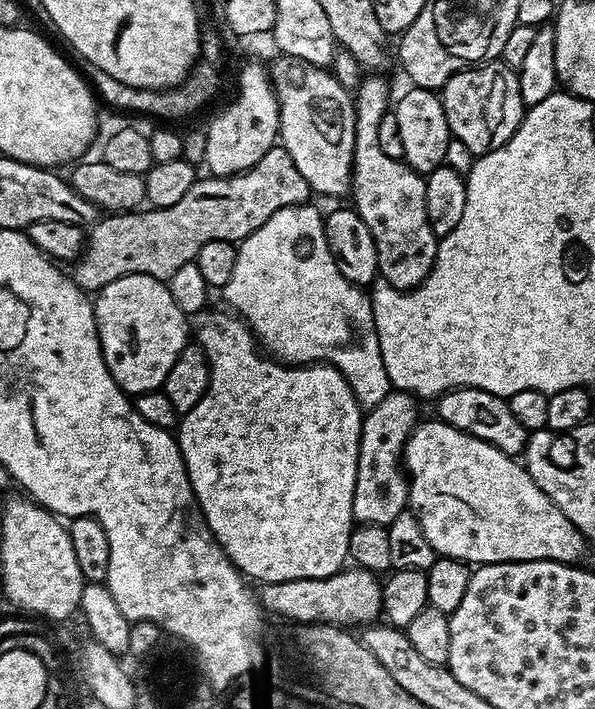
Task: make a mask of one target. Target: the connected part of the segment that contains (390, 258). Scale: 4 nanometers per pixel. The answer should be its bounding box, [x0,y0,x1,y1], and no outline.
[350,74,438,290]

